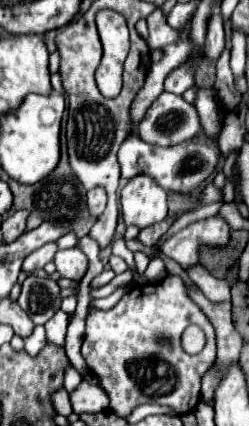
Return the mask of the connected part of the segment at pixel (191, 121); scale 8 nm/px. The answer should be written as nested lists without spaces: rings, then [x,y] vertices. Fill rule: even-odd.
[[[162,92],[138,126],[138,136],[154,146],[174,146],[200,132],[200,118],[182,96]]]

